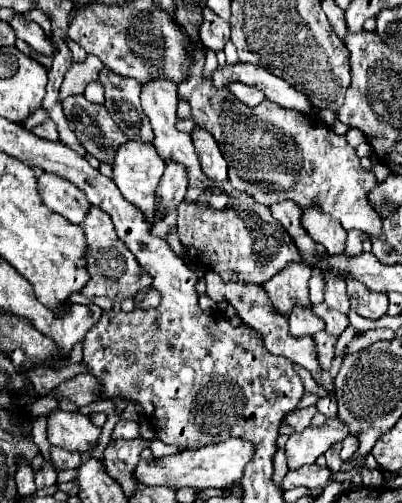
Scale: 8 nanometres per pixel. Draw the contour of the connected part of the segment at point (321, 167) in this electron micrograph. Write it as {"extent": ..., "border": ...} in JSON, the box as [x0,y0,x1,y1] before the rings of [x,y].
{"extent":[179,40,383,236],"border":[[[189,40],[191,46],[191,66],[187,70],[185,82],[179,84],[179,94],[189,100],[191,104],[191,116],[197,126],[203,130],[209,130],[213,138],[219,144],[219,150],[223,158],[227,160],[229,166],[229,182],[235,190],[245,192],[253,196],[257,202],[263,202],[265,206],[271,206],[275,202],[283,200],[293,200],[297,206],[307,208],[307,206],[321,206],[325,214],[331,214],[341,222],[345,230],[361,230],[369,232],[371,236],[381,234],[383,220],[379,214],[369,206],[369,192],[377,186],[373,170],[365,170],[355,154],[355,148],[347,144],[345,136],[337,136],[327,124],[321,124],[315,128],[315,118],[313,114],[299,114],[297,110],[287,110],[277,106],[275,102],[263,100],[259,106],[249,108],[241,100],[237,100],[227,86],[213,86],[209,78],[203,78],[203,64],[205,64],[205,50],[199,42]]]}

